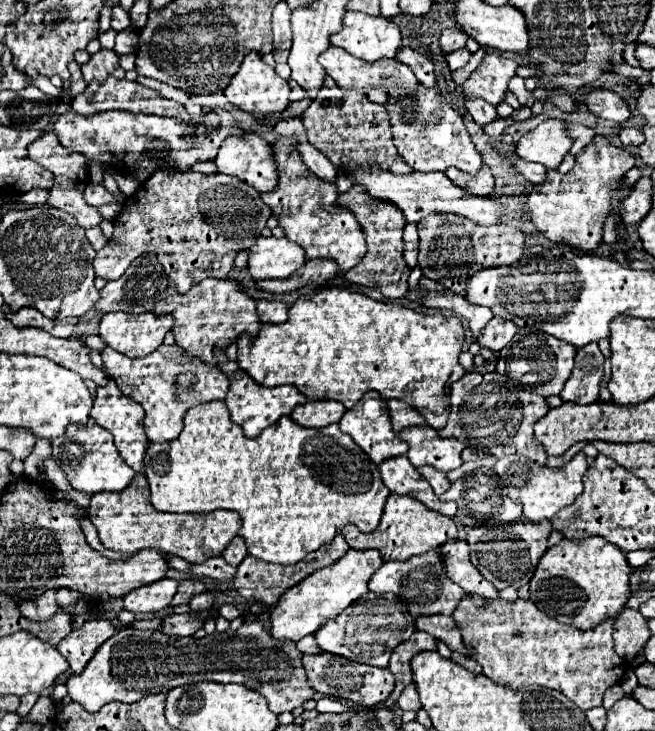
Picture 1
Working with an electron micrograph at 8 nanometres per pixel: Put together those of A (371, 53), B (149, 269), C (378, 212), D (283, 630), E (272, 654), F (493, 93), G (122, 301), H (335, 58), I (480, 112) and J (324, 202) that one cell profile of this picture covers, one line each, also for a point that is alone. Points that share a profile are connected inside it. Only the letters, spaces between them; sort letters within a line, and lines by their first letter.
A
B G
C
D
E
F
H
I
J

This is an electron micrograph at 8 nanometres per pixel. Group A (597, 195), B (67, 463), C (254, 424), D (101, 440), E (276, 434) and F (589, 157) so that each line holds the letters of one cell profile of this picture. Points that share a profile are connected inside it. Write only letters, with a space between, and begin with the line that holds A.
A F
B D
C
E

